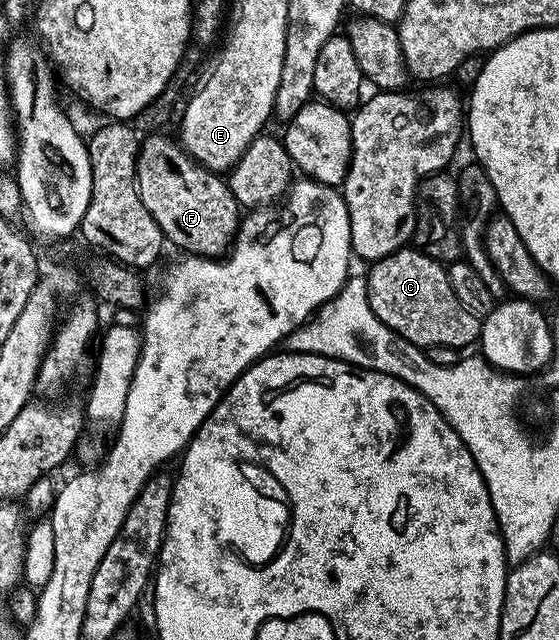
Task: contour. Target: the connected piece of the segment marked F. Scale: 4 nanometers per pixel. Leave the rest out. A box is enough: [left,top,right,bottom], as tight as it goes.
[135,131,241,258]

